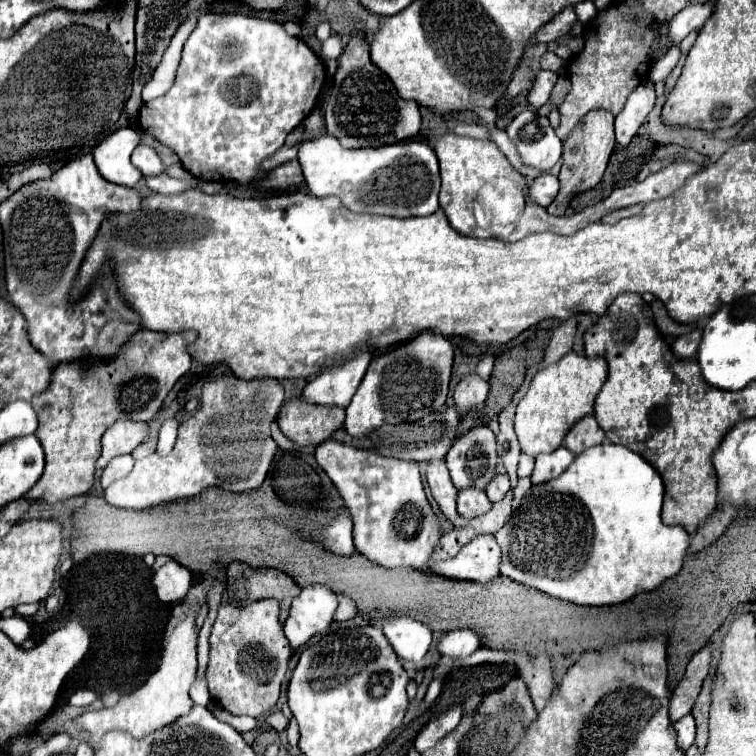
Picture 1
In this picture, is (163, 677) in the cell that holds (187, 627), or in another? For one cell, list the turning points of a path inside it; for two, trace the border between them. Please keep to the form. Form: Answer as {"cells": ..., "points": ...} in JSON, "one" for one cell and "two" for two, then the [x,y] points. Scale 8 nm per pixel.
{"cells":"one","points":[[184,653]]}

